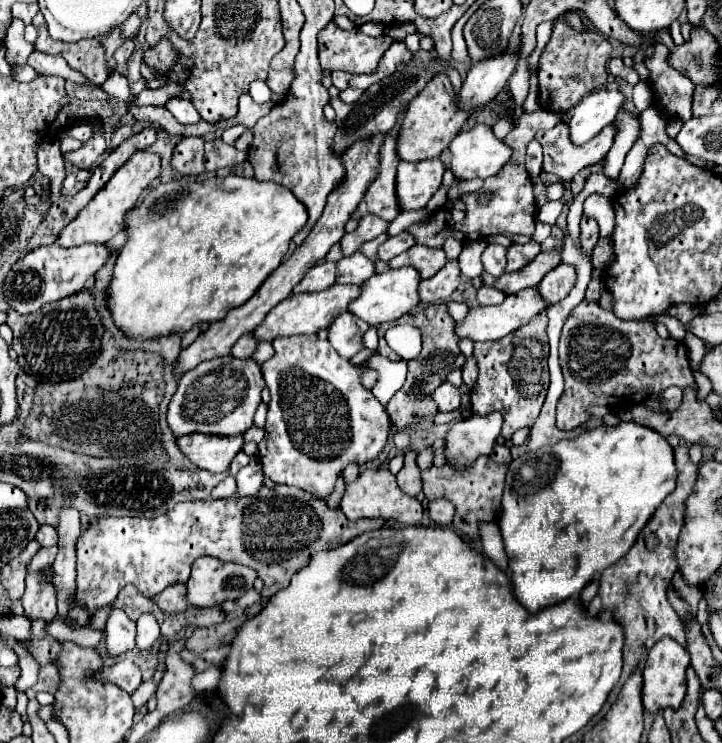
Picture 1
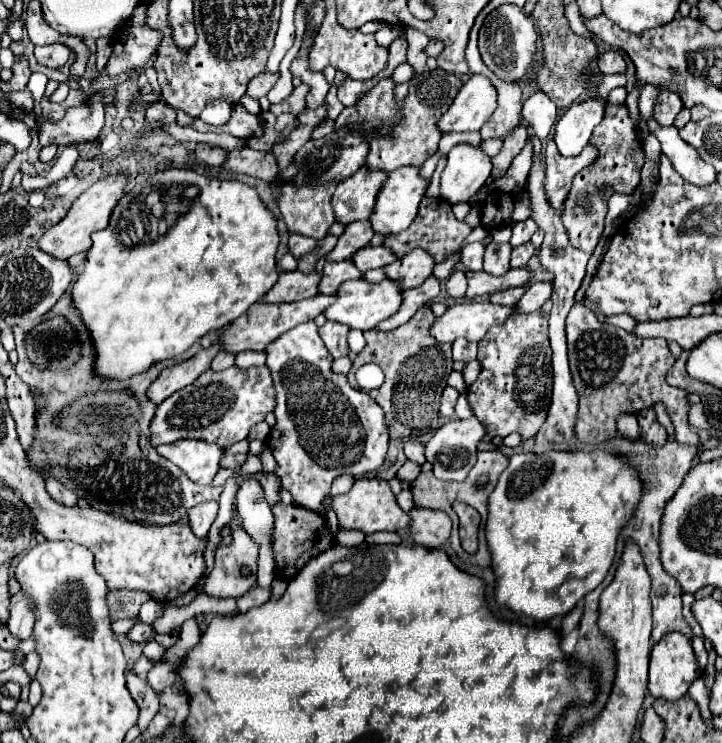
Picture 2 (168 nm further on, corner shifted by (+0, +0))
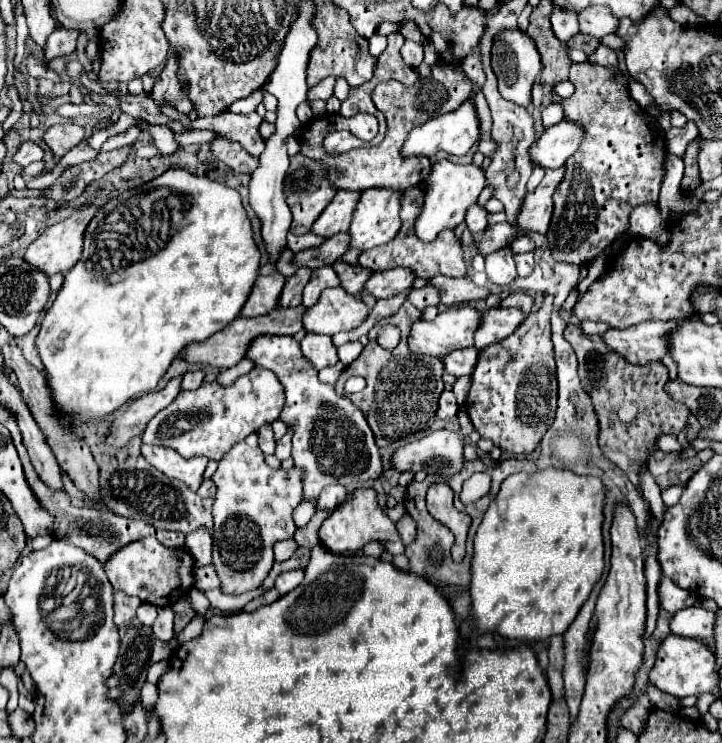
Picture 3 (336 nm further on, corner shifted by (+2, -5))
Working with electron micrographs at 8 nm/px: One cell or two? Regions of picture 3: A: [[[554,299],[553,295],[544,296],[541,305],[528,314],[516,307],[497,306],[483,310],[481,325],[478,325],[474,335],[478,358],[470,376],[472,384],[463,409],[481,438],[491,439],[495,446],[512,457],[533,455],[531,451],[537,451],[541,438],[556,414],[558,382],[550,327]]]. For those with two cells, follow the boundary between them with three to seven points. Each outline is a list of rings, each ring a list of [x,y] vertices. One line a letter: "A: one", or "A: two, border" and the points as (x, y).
A: two, border (527, 314), (512, 332), (478, 350)

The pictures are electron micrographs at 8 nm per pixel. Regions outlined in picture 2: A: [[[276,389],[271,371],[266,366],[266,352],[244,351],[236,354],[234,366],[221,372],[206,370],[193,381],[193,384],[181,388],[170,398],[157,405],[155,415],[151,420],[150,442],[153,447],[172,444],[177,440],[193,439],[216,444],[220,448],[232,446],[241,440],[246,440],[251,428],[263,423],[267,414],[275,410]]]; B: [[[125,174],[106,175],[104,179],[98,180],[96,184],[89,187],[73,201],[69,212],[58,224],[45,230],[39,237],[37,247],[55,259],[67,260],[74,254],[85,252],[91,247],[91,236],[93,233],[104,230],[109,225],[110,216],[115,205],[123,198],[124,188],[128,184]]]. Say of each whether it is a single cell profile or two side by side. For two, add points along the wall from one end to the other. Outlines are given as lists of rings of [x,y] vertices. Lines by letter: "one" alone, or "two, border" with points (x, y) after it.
A: two, border (234, 365), (237, 364), (244, 368), (265, 365)
B: one

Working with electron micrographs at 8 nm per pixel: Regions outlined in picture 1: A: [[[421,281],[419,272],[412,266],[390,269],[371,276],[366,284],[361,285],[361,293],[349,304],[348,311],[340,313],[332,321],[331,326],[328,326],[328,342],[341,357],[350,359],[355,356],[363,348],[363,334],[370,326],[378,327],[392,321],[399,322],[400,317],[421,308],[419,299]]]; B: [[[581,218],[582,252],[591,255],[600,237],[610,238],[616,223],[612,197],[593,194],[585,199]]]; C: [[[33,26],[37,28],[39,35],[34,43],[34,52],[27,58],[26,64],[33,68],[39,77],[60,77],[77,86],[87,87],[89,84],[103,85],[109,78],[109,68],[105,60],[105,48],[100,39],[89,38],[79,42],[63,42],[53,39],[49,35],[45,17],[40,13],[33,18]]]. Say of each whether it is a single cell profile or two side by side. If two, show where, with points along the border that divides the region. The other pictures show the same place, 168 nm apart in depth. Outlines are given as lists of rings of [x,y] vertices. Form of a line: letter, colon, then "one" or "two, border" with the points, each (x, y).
A: two, border (348, 311), (358, 315), (370, 325)
B: two, border (583, 215), (590, 217), (594, 221), (600, 236)
C: two, border (35, 51), (60, 55), (92, 82)

